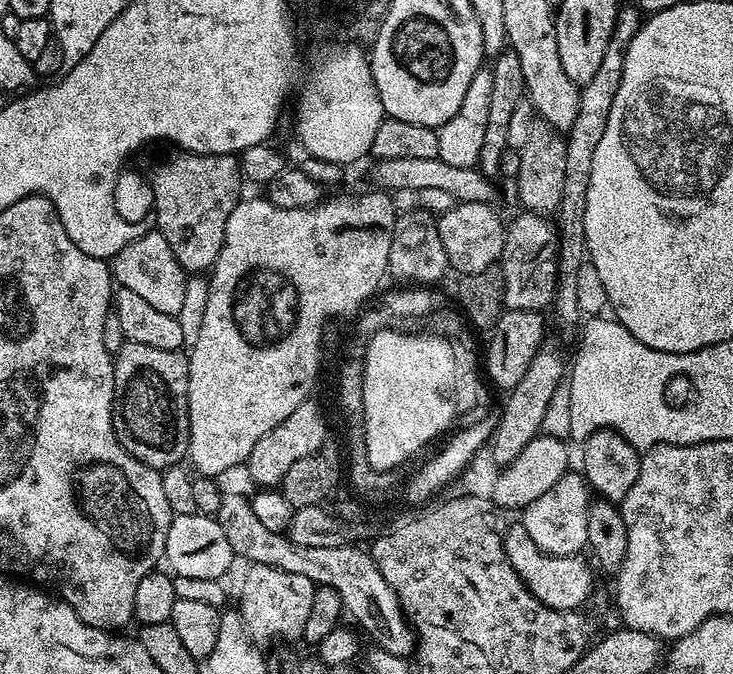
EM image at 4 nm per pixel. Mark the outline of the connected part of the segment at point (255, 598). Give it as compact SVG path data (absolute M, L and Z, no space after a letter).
M253 564L248 570L240 588L238 610L250 638L258 646L299 641L306 630L306 618L310 614L310 605L314 603L317 585L312 584L310 578L302 578L302 574L290 574L269 565Z

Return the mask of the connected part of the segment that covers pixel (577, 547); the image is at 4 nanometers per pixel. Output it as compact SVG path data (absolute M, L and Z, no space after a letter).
M570 470L542 498L530 502L530 506L522 509L522 523L526 534L534 538L534 546L541 548L551 556L574 556L585 551L586 514L590 503L590 489L587 480L579 471Z

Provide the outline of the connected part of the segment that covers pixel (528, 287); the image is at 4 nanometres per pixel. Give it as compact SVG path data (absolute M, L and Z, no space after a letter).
M527 210L519 213L506 224L504 233L504 249L498 261L498 267L504 273L504 307L514 312L543 313L544 307L551 305L556 298L556 282L558 269L556 266L556 245L558 243L558 229L547 215Z

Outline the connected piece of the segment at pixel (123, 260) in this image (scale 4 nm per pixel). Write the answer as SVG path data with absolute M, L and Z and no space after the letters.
M148 230L143 236L130 241L125 248L118 250L116 256L111 257L110 267L113 281L119 287L134 290L134 294L140 295L145 302L150 302L150 306L154 306L171 316L176 316L178 310L182 310L182 302L186 295L186 273L183 266L178 262L178 258L174 256L174 250L170 250L170 242L166 242L166 238L160 231Z

